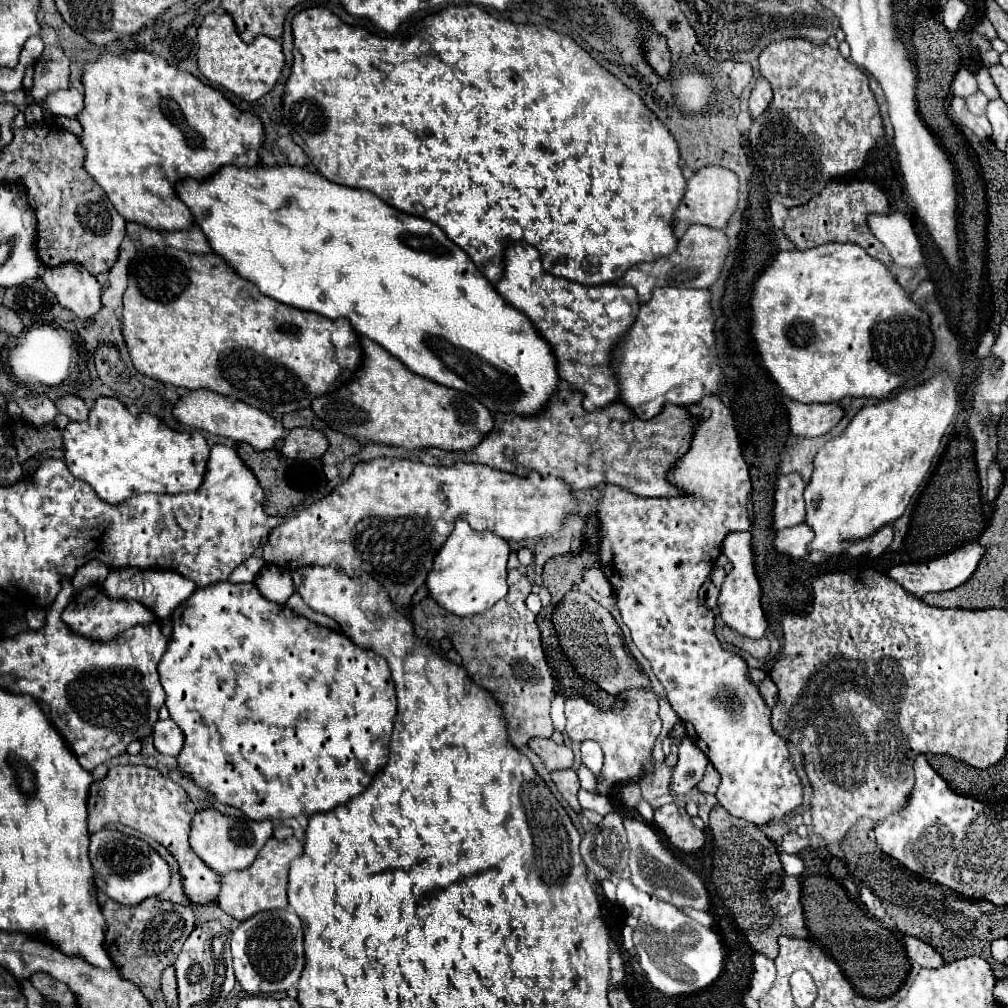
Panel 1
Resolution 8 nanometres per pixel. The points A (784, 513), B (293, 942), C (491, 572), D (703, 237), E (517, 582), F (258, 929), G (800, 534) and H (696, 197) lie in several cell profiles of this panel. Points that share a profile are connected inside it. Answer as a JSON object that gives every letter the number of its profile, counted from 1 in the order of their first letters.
{"A":1,"B":2,"C":3,"D":4,"E":5,"F":2,"G":6,"H":7}

